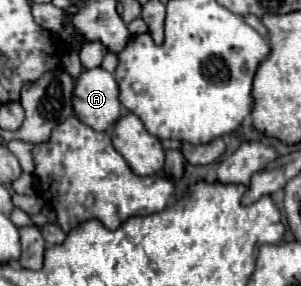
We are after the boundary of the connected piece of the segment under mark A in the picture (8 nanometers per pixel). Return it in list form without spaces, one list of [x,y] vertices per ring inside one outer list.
[[[103,68],[83,70],[73,90],[75,116],[97,132],[105,132],[121,118],[119,86]]]

